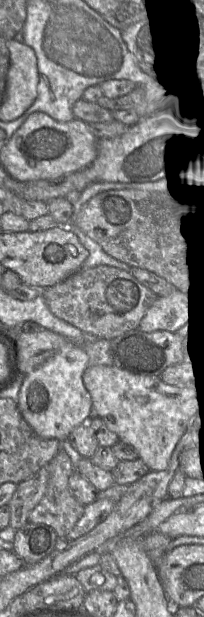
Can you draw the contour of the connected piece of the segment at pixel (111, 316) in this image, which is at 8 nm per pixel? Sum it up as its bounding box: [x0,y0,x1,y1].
[40,265,158,340]

